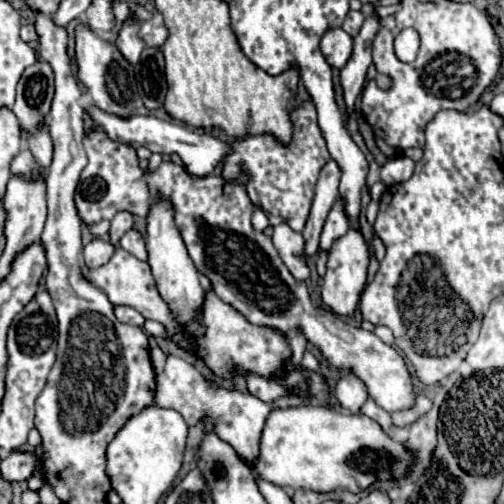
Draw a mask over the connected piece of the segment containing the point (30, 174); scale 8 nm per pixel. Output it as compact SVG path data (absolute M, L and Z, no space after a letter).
M21 150L11 162L11 172L13 174L23 174L27 178L35 178L35 176L39 176L39 166L35 164L29 150Z

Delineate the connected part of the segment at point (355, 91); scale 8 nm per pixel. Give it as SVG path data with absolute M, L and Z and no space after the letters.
M371 14L365 20L361 32L357 34L357 38L353 42L353 54L351 54L349 62L341 70L341 86L343 86L345 106L347 106L345 124L349 122L349 114L353 112L353 104L365 86L367 70L371 66L371 40L373 40L377 28L379 28L379 18L377 18L377 14Z

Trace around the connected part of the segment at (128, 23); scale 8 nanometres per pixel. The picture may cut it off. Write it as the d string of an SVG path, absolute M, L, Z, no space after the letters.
M125 20L121 32L119 32L119 38L115 42L115 46L119 48L119 52L131 62L131 64L137 64L139 62L139 56L145 48L145 44L139 40L137 36L137 30L139 30L139 24L135 24L133 20Z

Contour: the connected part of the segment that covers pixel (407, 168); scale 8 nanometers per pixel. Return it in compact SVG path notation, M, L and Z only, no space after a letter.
M393 156L381 168L381 182L385 186L393 186L393 184L399 184L399 182L405 182L405 180L411 178L413 168L415 168L415 162L409 160L407 156Z

